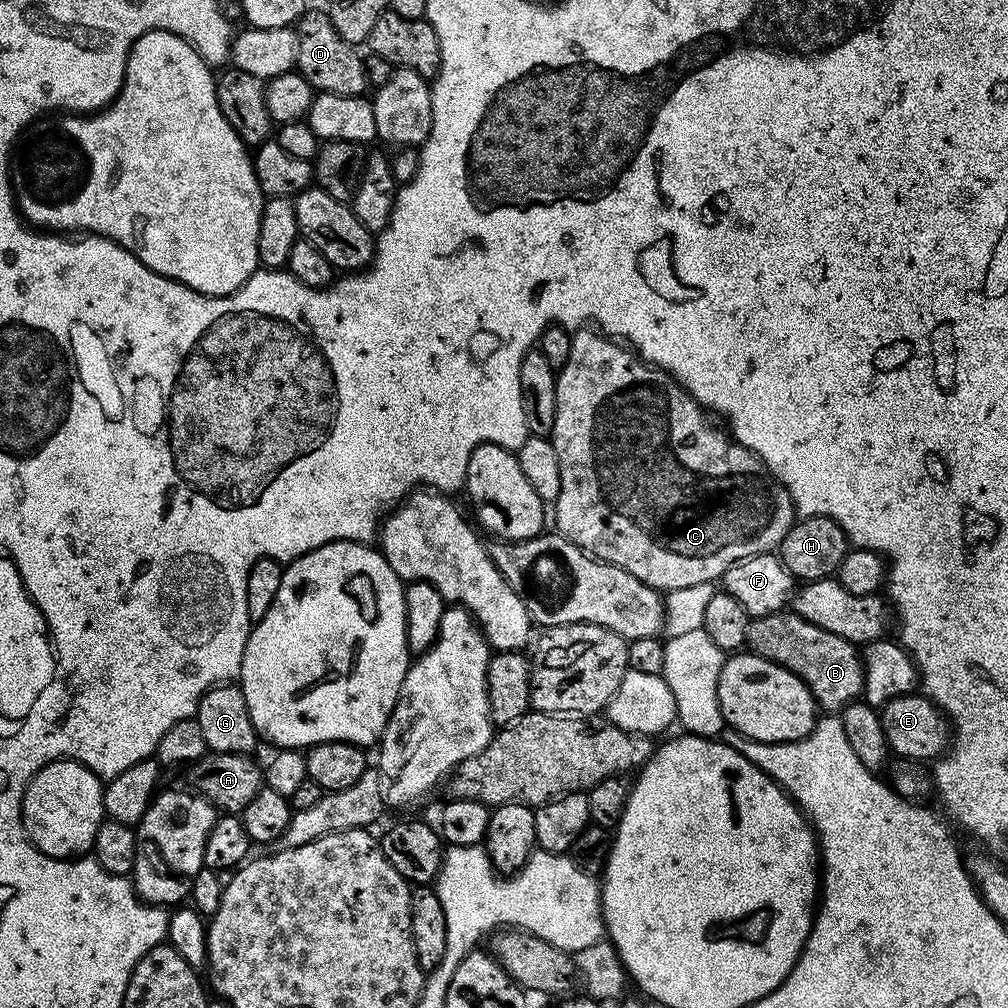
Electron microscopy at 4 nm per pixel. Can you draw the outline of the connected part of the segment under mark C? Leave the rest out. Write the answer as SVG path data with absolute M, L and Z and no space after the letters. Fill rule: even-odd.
M588 326L573 331L569 357L556 373L556 405L550 437L554 450L558 450L558 467L562 469L562 490L554 501L555 531L595 560L618 566L626 570L626 574L634 574L638 582L646 582L646 586L655 588L661 594L699 584L712 584L719 581L725 570L734 566L734 562L779 549L782 538L786 538L794 523L790 494L772 477L768 467L753 452L732 439L723 427L715 428L711 419L713 417L700 407L699 402L673 376L661 368L645 364L631 348Z

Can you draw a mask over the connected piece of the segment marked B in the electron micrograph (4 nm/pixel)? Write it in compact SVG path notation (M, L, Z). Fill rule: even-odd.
M791 610L749 619L746 638L747 651L790 670L807 684L817 709L825 713L839 713L863 693L864 662L857 645L830 630L822 630L822 626L814 626L814 622L806 622L806 618L798 618Z

